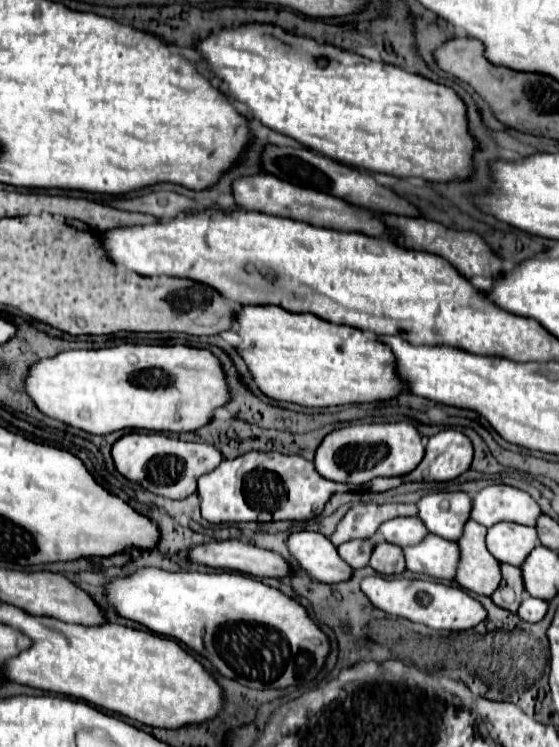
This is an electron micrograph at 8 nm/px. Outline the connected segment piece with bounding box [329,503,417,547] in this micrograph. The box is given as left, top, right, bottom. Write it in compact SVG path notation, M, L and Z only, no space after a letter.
M403 503L355 505L337 523L337 529L335 533L331 533L329 541L335 547L339 547L341 543L351 539L371 539L383 521L393 517L405 517L405 515L417 515L415 505L403 505Z

